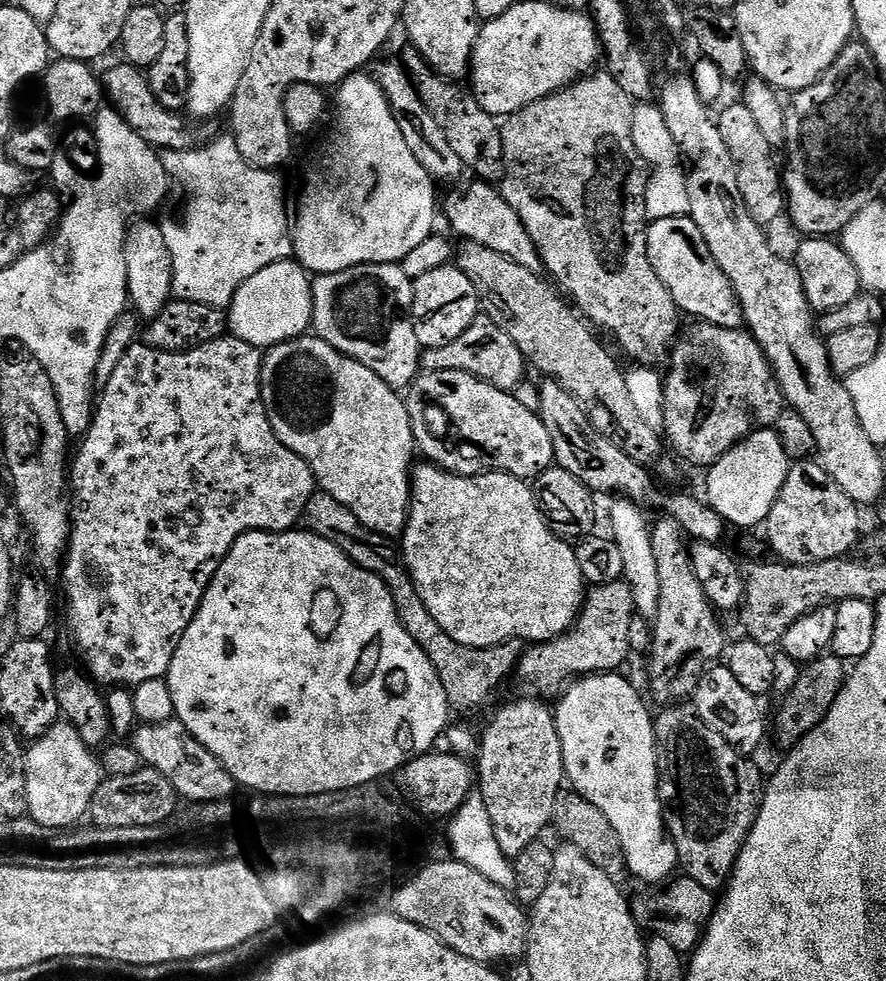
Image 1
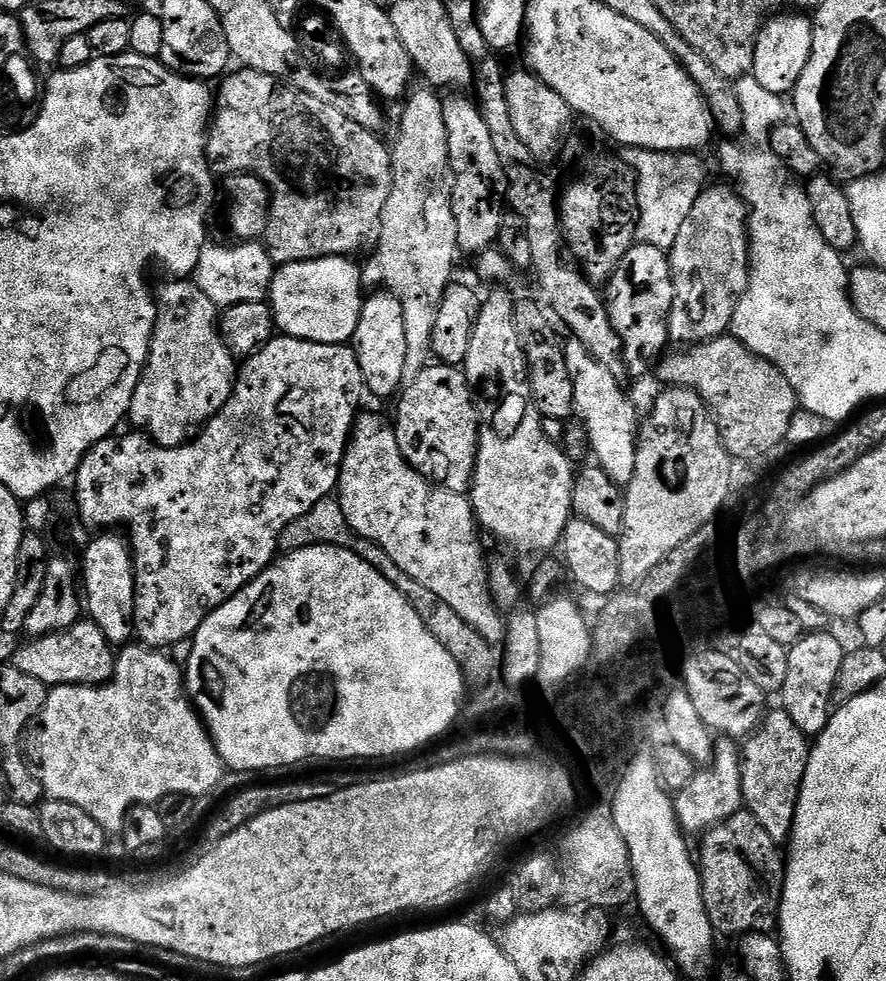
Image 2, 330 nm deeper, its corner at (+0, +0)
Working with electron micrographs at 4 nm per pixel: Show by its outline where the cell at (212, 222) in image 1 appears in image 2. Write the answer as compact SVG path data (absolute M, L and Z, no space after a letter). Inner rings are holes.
M232 242L228 244L205 243L202 254L198 258L198 266L194 273L194 283L210 302L216 304L217 309L223 310L234 306L238 302L254 302L264 300L272 291L272 278L274 275L274 265L268 257L267 247L260 242Z

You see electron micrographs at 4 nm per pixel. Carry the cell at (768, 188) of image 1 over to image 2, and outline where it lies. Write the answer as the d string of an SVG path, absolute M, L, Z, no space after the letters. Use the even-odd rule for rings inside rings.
M731 183L705 187L698 202L690 210L674 246L668 252L674 282L674 306L668 319L668 338L676 346L691 346L705 340L717 340L732 327L734 310L748 289L750 271L750 233L748 230L748 206L743 196Z

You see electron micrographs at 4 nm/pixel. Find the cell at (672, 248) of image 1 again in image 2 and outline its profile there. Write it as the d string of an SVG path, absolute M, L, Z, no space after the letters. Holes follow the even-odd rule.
M639 242L633 244L608 279L606 303L610 322L624 347L624 362L628 365L629 377L644 376L651 368L653 371L665 351L664 344L669 343L668 319L674 306L674 282L668 252L658 246Z

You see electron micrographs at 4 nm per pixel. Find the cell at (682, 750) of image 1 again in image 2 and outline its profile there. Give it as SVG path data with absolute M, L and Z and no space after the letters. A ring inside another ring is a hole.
M747 810L735 812L730 818L726 818L721 824L715 824L709 828L707 832L703 833L700 844L700 856L698 855L698 867L700 869L700 889L704 895L704 905L706 906L706 914L710 918L713 928L717 933L723 934L733 938L744 936L748 932L766 932L769 934L775 933L778 928L778 913L780 911L780 899L784 893L784 865L786 863L785 857L782 855L781 845L774 842L774 838L770 838L770 834L766 834L766 830L762 830L762 825L758 823L758 818L751 816Z

